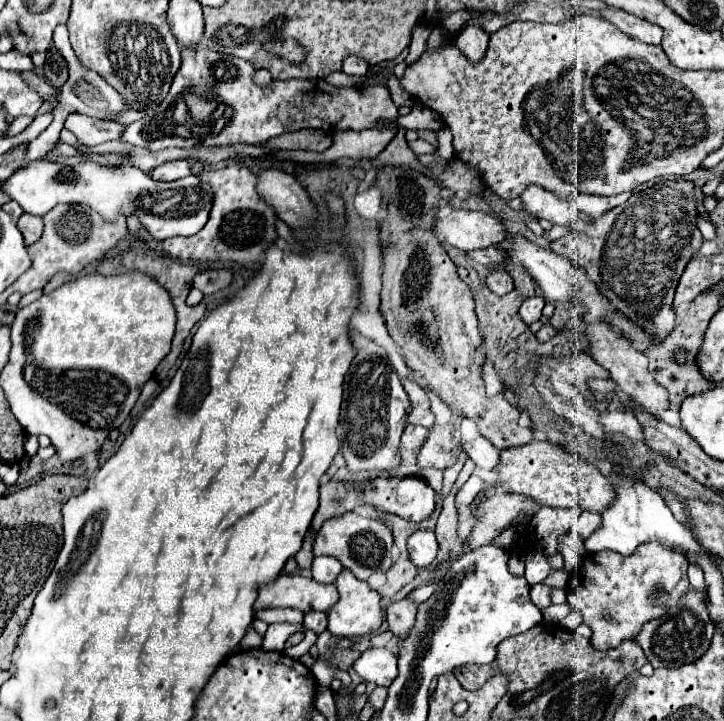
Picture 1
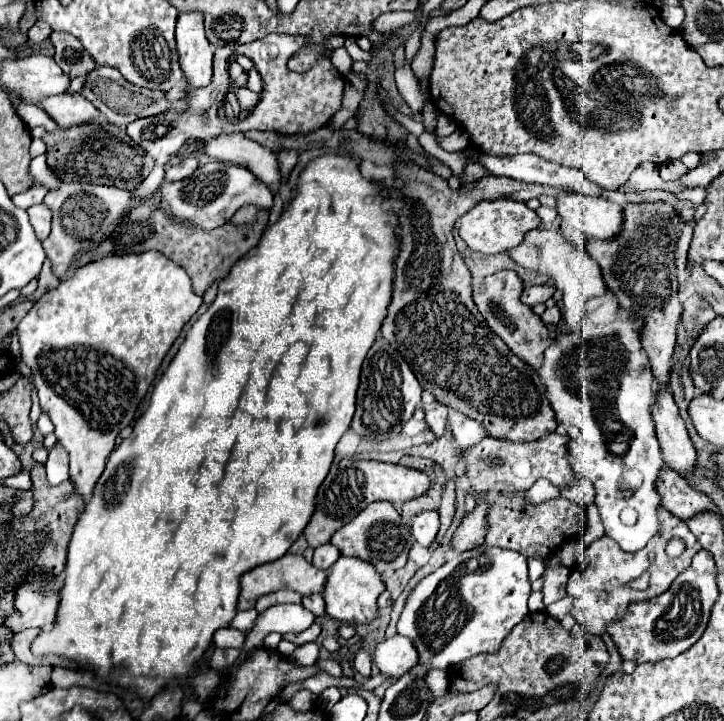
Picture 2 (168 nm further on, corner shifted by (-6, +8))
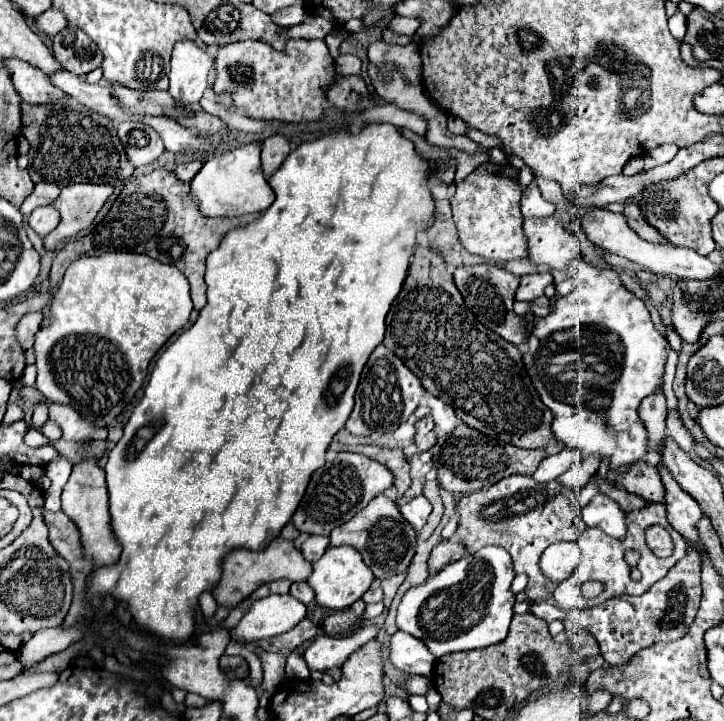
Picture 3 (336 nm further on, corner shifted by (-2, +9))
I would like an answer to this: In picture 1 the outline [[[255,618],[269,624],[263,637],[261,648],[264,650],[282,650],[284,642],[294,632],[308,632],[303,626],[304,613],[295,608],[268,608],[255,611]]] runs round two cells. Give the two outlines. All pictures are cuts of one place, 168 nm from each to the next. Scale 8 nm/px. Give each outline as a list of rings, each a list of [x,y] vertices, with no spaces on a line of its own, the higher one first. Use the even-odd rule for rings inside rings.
[[[268,608],[255,611],[255,618],[267,624],[285,623],[288,625],[303,624],[304,613],[295,608]]]
[[[274,623],[268,626],[267,631],[263,637],[261,648],[264,650],[282,650],[284,648],[284,642],[288,640],[294,632],[302,631],[308,632],[303,624],[288,625],[285,623]]]

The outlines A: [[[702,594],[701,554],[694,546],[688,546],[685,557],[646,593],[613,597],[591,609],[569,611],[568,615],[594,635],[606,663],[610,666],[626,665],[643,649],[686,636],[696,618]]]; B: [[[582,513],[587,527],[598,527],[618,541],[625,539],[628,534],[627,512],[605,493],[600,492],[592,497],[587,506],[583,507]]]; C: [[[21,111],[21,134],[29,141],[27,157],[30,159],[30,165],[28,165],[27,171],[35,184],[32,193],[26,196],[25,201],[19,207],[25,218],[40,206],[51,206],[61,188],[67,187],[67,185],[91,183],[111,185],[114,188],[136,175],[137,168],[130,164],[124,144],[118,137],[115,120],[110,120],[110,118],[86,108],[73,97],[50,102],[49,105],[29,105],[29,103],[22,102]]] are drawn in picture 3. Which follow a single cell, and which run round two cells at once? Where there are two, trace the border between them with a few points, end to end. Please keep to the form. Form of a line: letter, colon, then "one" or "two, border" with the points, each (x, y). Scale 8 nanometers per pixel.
A: one
B: one
C: two, border (35, 184), (41, 181), (48, 181), (55, 183), (60, 188)

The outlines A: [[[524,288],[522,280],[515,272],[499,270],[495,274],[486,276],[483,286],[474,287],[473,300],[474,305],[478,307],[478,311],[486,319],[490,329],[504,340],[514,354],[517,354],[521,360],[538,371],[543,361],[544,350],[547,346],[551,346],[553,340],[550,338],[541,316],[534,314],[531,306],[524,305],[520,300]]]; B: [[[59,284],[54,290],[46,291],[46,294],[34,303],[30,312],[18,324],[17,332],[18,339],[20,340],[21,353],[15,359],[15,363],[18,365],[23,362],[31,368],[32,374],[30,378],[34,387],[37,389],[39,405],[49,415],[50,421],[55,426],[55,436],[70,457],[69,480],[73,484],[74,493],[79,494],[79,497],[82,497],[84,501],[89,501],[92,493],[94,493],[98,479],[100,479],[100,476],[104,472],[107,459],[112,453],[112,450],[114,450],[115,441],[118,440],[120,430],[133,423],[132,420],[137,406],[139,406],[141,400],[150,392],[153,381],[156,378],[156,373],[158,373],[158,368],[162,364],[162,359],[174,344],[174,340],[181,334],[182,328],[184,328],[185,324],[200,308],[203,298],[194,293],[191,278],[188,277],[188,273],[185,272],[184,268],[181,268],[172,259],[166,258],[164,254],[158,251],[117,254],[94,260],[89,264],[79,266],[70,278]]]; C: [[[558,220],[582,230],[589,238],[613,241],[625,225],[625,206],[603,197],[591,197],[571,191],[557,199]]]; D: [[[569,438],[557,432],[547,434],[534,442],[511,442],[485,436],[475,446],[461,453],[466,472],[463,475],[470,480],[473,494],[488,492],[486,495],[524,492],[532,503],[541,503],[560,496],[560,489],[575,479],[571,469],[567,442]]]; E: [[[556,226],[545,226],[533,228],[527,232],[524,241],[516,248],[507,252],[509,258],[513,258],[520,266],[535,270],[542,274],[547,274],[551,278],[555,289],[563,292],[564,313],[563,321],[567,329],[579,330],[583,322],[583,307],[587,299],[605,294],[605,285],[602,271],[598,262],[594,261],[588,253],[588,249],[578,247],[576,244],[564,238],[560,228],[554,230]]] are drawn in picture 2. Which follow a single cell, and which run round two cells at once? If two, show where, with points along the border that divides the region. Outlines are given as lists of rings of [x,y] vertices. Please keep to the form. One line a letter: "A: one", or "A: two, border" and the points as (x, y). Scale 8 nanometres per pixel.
A: one
B: one
C: one
D: two, border (559, 489), (551, 481), (540, 477), (524, 492)
E: one

